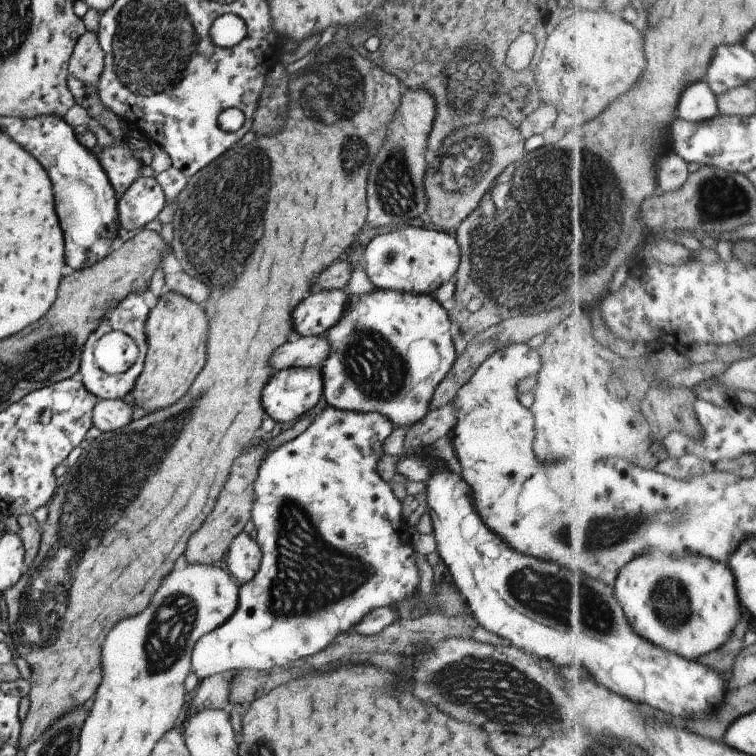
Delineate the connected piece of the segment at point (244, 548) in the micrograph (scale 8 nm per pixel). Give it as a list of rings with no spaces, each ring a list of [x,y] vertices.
[[[242,532],[236,536],[227,555],[226,562],[229,564],[230,574],[236,578],[240,587],[254,580],[256,572],[260,570],[261,550],[249,534]]]

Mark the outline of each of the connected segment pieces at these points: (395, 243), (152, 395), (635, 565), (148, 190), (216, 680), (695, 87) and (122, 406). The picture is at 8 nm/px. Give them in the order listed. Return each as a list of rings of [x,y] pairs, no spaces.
[[[420,223],[410,224],[405,228],[393,229],[390,234],[374,236],[363,251],[363,261],[368,279],[376,289],[412,294],[434,295],[440,286],[453,281],[460,264],[461,251],[458,242],[446,232],[428,230]]]
[[[165,290],[159,296],[156,307],[149,312],[145,334],[148,349],[144,367],[130,393],[134,397],[136,408],[152,413],[168,408],[184,398],[200,375],[200,370],[206,364],[208,318],[200,304],[188,300],[186,296]]]
[[[651,552],[638,556],[623,569],[617,580],[615,594],[624,606],[632,627],[642,637],[661,648],[696,661],[723,648],[743,622],[747,612],[738,590],[738,580],[726,563],[698,554],[672,556],[671,553]]]
[[[140,176],[124,196],[118,199],[118,219],[119,225],[126,228],[126,230],[136,230],[142,227],[150,227],[150,221],[158,217],[160,211],[164,208],[166,197],[156,181],[156,178],[146,178]]]
[[[236,671],[214,674],[214,676],[200,679],[196,695],[188,706],[187,714],[184,714],[182,719],[184,720],[187,716],[192,718],[200,710],[208,710],[208,708],[224,710],[229,714],[233,704],[230,704],[228,696],[230,696],[230,684],[232,684],[234,674]]]
[[[708,80],[692,84],[680,100],[679,117],[692,122],[706,122],[722,115],[719,96]]]
[[[99,399],[92,408],[92,424],[100,432],[115,432],[132,421],[134,408],[122,399]]]

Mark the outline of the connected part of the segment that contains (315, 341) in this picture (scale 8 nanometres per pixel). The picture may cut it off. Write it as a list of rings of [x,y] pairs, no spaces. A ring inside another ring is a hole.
[[[292,334],[272,356],[270,364],[274,370],[292,367],[320,368],[330,356],[330,342],[324,335],[302,338]]]

